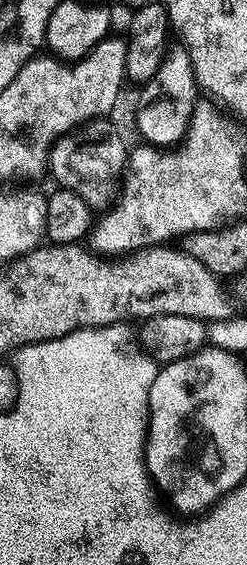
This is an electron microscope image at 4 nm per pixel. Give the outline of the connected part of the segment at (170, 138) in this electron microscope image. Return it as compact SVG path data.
M184 47L176 48L170 48L166 52L159 71L155 71L155 75L150 81L144 82L142 89L145 90L142 91L141 98L137 101L137 129L141 132L140 140L154 147L173 147L184 138L189 129L189 120L193 117L193 108L199 100L199 86L193 74L191 59Z

